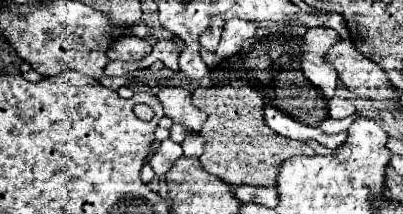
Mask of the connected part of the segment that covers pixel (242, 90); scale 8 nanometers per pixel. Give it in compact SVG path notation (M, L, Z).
M246 76L232 80L226 86L198 86L192 92L192 102L196 108L208 114L202 128L206 148L200 156L200 164L206 172L222 178L228 184L274 186L280 162L284 162L288 156L316 154L306 143L280 138L264 124L264 96L248 84Z

